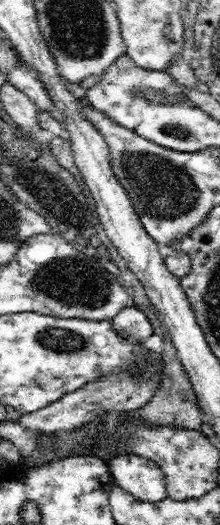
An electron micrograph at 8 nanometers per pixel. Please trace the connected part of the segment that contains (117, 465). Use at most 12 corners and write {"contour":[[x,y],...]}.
{"contour":[[122,453],[107,462],[114,484],[141,501],[168,496],[153,460]]}

